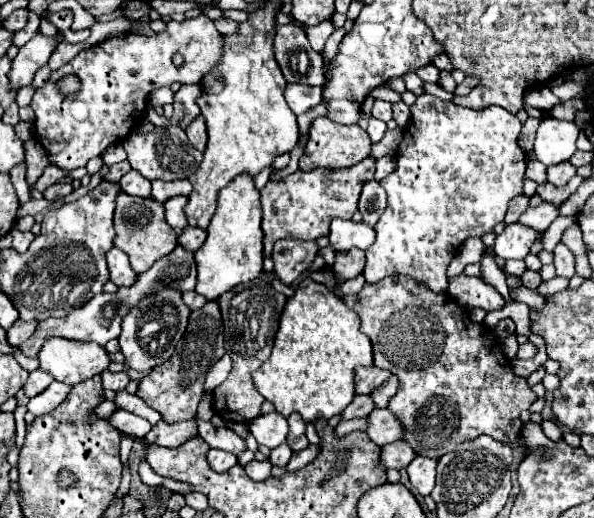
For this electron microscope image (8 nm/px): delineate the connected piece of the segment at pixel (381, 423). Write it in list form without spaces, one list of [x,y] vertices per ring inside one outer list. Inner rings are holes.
[[[373,409],[367,415],[367,429],[365,433],[369,435],[369,439],[373,443],[377,443],[379,447],[393,443],[397,439],[401,439],[403,429],[401,423],[389,413],[389,409]]]

